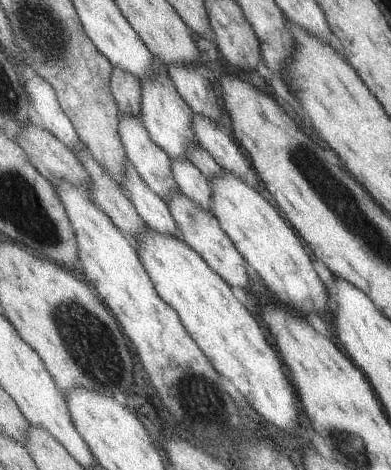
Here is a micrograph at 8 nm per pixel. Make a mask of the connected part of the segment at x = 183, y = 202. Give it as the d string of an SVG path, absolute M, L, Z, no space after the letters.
M181 193L168 198L168 202L165 202L165 204L168 206L172 218L176 220L178 228L180 228L180 239L187 246L190 246L202 260L205 260L206 264L230 286L247 288L251 292L250 279L248 273L246 273L242 255L236 250L228 235L221 229L218 219L210 211L202 210L198 204L194 204Z

